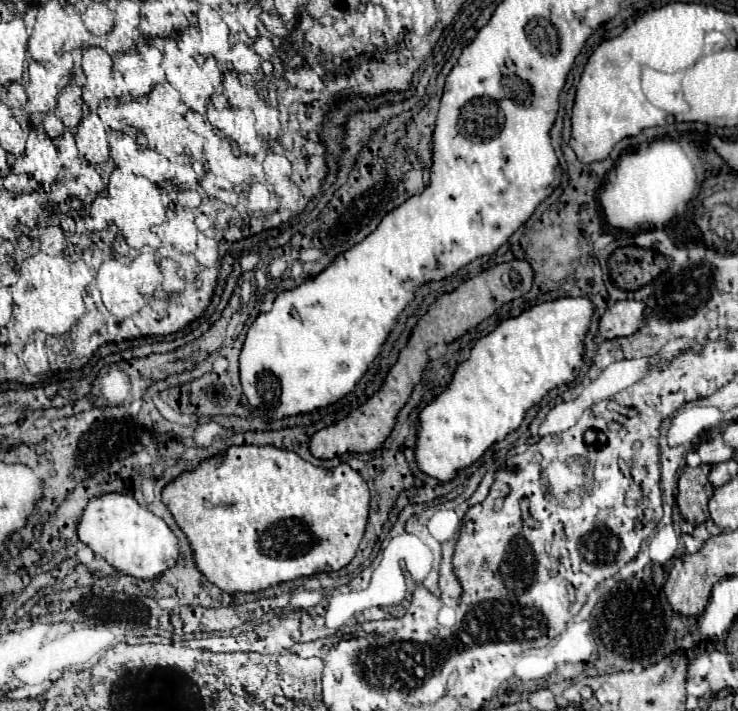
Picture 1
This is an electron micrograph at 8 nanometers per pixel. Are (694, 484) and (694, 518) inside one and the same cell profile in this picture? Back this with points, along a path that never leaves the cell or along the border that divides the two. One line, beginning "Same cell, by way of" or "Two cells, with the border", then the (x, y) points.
Same cell, by way of (690, 502)

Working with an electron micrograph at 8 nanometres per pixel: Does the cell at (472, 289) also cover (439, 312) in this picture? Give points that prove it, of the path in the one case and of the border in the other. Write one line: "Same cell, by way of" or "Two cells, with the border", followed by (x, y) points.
Same cell, by way of (455, 298)

